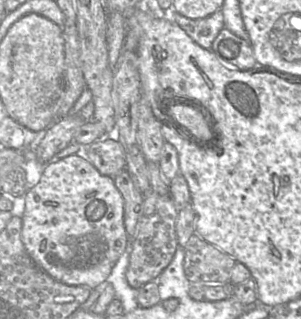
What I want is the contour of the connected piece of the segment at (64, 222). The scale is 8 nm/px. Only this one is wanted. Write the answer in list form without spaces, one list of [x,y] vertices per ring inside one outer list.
[[[76,154],[49,164],[37,185],[26,193],[21,238],[31,259],[48,275],[67,285],[89,289],[105,282],[119,257],[129,248],[124,227],[124,199],[113,177],[102,175],[91,162]]]

